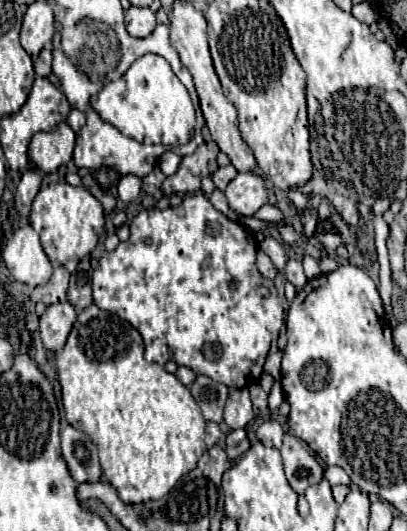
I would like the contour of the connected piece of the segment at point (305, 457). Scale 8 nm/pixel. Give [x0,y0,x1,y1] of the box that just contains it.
[280,433,324,497]

